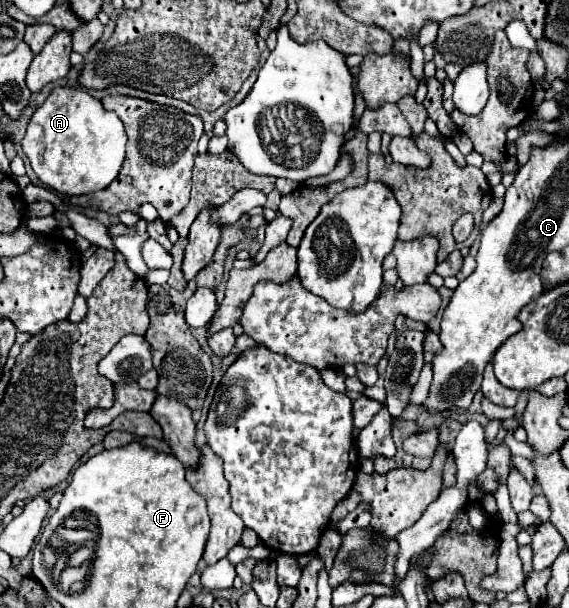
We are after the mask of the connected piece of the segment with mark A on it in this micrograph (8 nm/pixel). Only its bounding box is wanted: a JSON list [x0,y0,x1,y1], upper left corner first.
[21,87,127,195]

